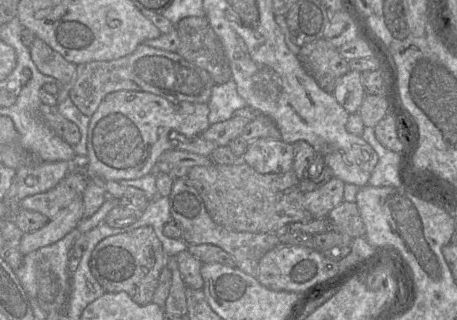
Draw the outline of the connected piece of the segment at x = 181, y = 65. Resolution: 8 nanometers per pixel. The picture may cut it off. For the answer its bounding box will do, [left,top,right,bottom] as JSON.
[68,44,215,117]

